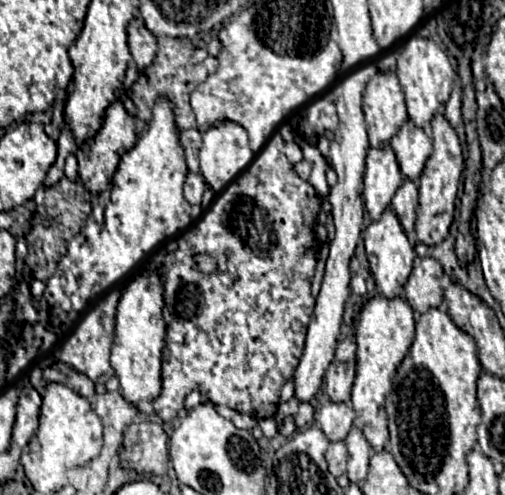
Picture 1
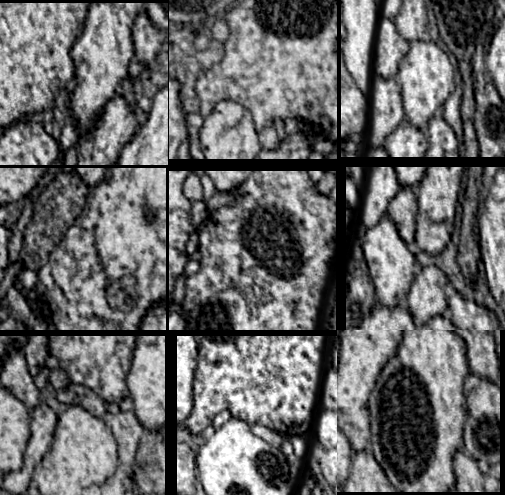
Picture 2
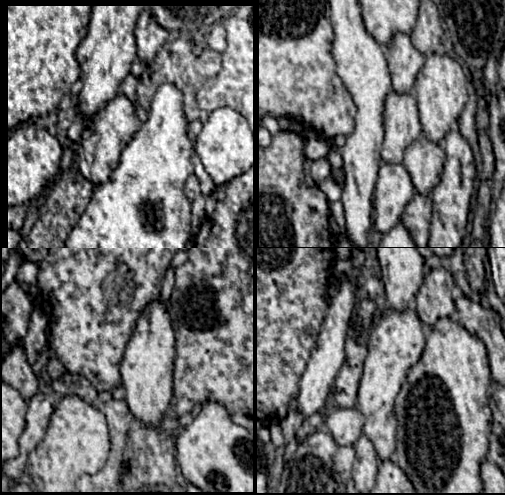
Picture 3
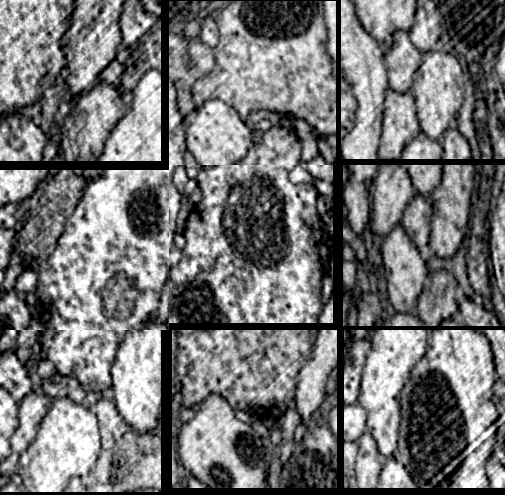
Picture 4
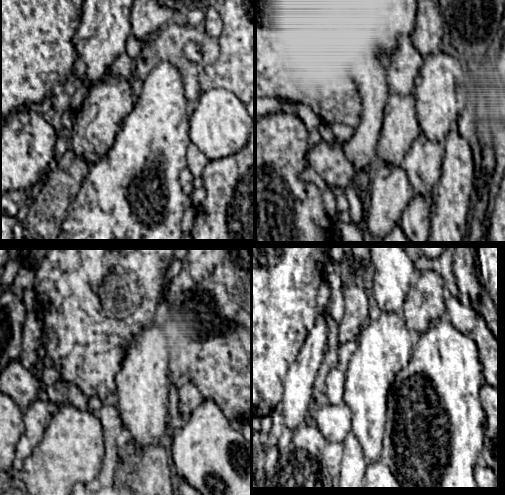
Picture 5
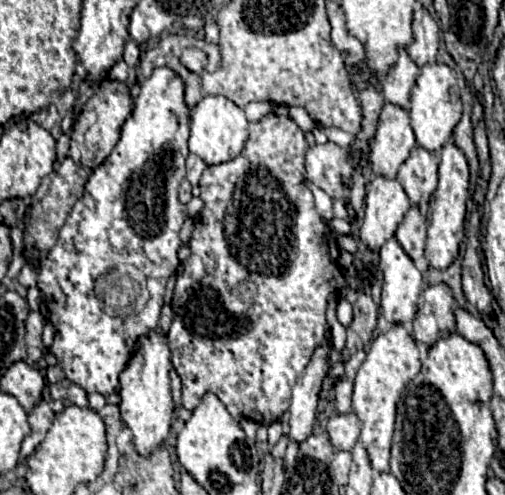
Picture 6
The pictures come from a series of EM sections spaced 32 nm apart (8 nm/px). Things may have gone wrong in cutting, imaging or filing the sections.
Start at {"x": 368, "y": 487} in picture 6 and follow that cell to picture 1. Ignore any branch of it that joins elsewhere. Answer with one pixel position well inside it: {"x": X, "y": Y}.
{"x": 359, "y": 450}

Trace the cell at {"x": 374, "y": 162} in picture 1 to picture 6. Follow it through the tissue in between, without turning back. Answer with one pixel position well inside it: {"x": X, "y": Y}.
{"x": 387, "y": 202}

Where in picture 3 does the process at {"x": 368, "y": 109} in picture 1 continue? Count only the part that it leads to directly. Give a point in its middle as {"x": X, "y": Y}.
{"x": 402, "y": 120}

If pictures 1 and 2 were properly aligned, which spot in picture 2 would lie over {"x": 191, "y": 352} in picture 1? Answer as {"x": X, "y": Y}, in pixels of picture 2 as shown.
{"x": 223, "y": 371}

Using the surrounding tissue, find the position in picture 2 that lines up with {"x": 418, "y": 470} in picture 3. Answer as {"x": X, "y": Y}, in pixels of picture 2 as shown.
{"x": 392, "y": 465}

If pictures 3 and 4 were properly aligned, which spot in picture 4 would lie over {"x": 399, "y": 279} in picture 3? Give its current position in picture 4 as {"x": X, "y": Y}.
{"x": 401, "y": 278}

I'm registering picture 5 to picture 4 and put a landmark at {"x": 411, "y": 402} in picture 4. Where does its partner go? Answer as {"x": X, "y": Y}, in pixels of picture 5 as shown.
{"x": 396, "y": 402}

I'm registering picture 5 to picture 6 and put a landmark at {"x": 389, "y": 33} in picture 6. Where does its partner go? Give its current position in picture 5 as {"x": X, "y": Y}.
{"x": 393, "y": 26}

